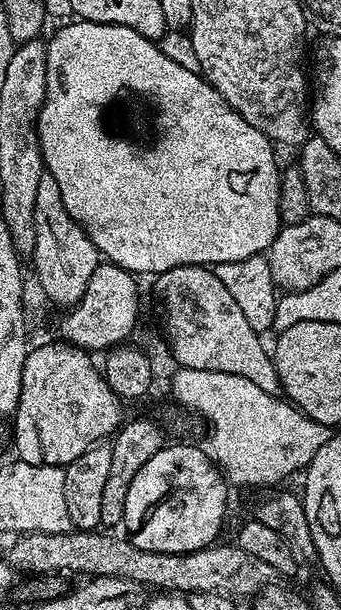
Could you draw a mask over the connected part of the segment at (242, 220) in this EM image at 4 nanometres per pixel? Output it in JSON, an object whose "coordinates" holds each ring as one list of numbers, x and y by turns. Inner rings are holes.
{"coordinates":[[81,19,71,20,63,29,55,31,46,41,46,58,48,59,48,71,46,72,46,94,44,95,44,103,42,110,38,116,38,142,42,148,42,163,45,172,51,173,56,179,56,183,60,183,60,191,64,195,64,207,68,207,68,211,72,215,72,219,76,219,82,224,87,235,92,239,92,243,98,249,99,254,109,264,119,265,121,269,126,269,129,273,141,275,141,273,150,273,157,275,168,271,170,268,180,267,181,265,202,265,213,267,220,263,232,263,233,261,243,261,249,257,257,257,265,254,270,248,270,244,276,239,278,230,282,225,280,211,278,210,278,200,280,199,282,174,273,159,273,142,265,135,264,131,256,131,256,127,252,127,252,123,245,121,238,112,226,100,224,95,220,95,220,91,216,91,216,87,212,87,209,81,202,76,201,72,193,73,188,71,188,67,180,67,180,63,175,63,172,59,168,59,168,55,164,55,161,44,150,41,144,35,140,35,136,31,132,31,128,27,120,27,119,25,101,25,95,21,84,21]]}

